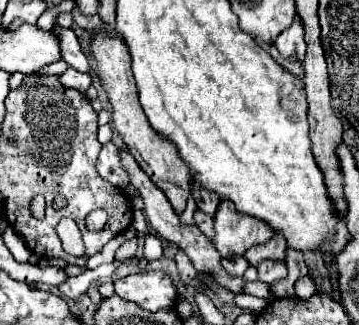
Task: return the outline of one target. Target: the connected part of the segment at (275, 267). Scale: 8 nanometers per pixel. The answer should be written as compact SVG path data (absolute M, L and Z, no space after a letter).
M265 259L263 263L259 263L257 271L259 271L259 281L265 281L265 283L273 283L273 281L283 279L287 275L285 263L271 261L271 259Z

